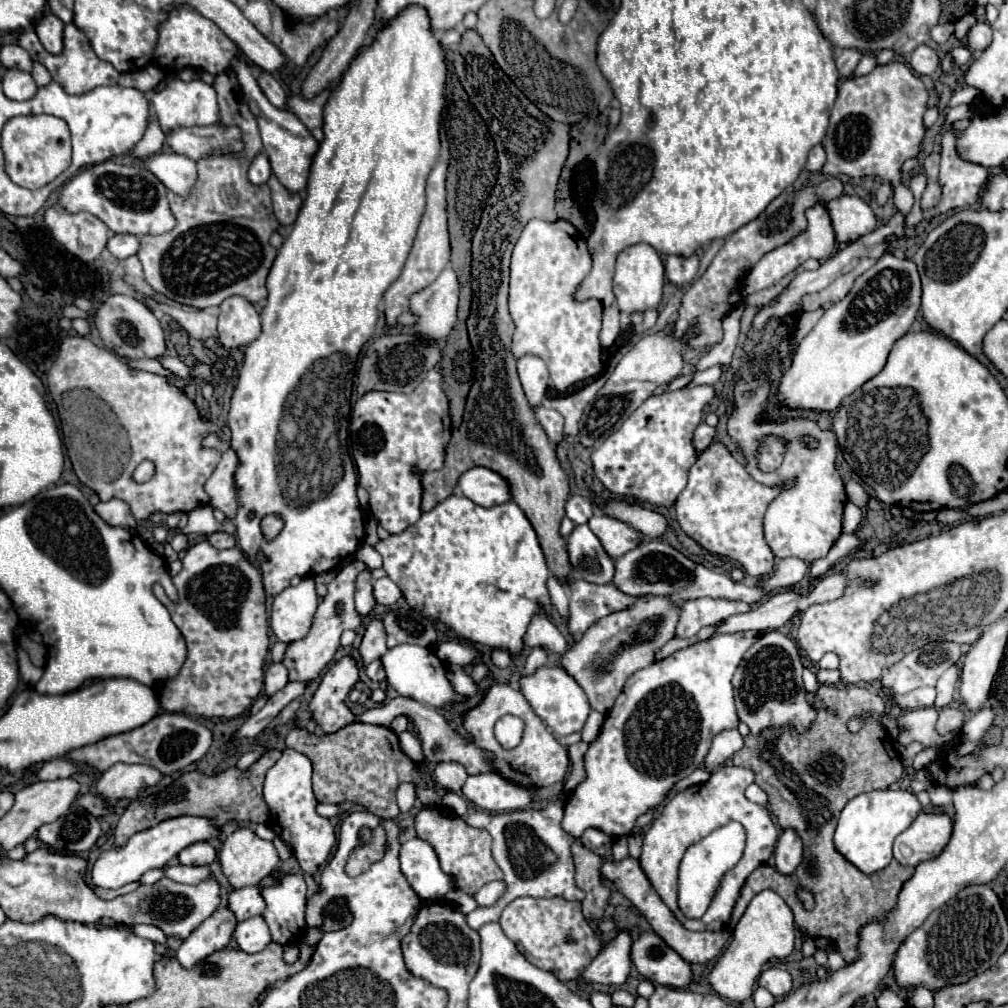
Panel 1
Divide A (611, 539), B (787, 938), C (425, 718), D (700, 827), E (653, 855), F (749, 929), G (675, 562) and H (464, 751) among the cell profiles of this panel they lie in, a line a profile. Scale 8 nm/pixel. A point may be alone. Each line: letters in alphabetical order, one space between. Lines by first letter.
A
B F
C H
D E
G

